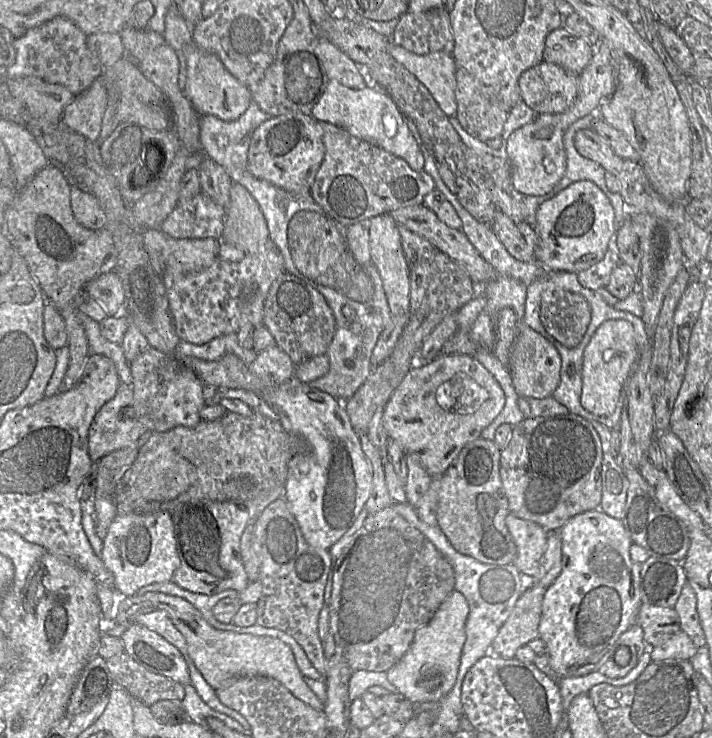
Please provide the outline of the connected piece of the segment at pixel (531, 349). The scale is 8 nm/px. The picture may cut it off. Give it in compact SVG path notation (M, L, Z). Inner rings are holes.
M520 322L508 367L519 397L545 398L551 396L559 384L561 357L551 342L525 323Z

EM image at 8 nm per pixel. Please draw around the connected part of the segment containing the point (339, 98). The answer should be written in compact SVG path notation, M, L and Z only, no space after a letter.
M330 79L322 96L312 108L311 115L316 121L337 125L352 136L403 159L415 171L424 171L423 155L406 125L405 116L390 96L374 85L352 89Z

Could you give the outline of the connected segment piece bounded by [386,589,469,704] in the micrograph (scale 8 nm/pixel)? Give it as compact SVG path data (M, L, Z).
M454 589L431 620L415 632L413 641L402 658L386 672L387 679L399 694L413 704L440 701L448 694L458 675L468 614L469 604L466 598Z

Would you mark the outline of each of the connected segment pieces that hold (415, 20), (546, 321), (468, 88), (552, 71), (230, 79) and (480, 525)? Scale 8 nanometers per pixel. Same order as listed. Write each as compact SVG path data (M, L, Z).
M445 7L418 13L407 12L397 20L394 32L389 38L390 43L417 55L452 53L455 42L449 11Z
M555 289L546 291L541 299L540 320L556 341L576 348L591 322L591 310L583 296Z
M463 68L456 69L455 118L466 132L479 141L501 137L508 112L482 94L482 84Z
M542 61L519 77L521 100L537 114L563 113L577 97L578 79L559 65Z
M194 43L185 45L183 54L187 72L185 96L196 112L224 121L238 119L253 101L250 89L237 80L216 55L201 50Z
M484 438L465 445L445 473L438 478L438 527L460 553L493 565L514 564L517 546L506 525L510 513L499 474L501 450Z

